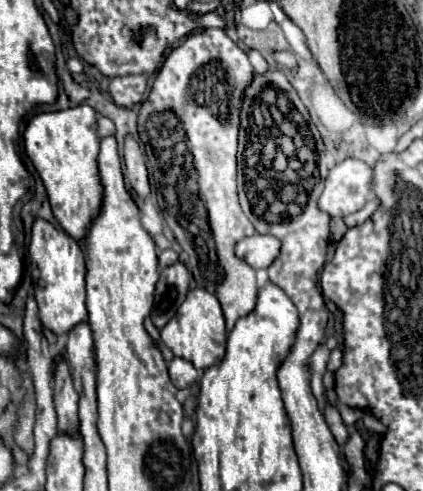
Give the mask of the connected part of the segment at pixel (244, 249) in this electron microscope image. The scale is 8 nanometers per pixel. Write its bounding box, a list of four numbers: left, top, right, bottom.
[236,234,280,270]

